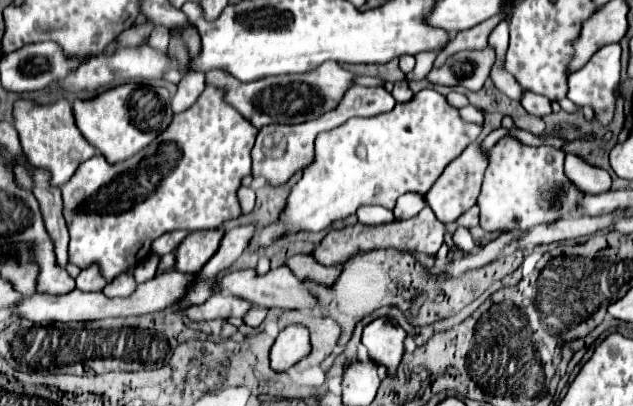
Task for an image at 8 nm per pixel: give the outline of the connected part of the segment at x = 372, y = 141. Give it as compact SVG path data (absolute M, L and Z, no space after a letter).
M421 90L387 114L351 118L343 126L317 136L315 158L291 188L287 206L273 224L261 228L251 238L247 250L257 252L269 248L275 240L297 232L327 230L333 222L353 216L365 204L379 204L393 210L397 198L405 192L427 194L445 166L461 156L479 134L481 126L465 122L459 110L435 90Z

